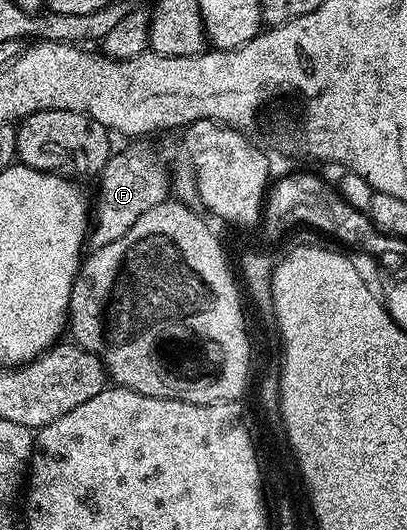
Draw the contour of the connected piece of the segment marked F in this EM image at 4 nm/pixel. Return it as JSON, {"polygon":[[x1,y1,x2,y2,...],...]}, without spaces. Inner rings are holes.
{"polygon":[[131,144,128,150,112,153,111,158,105,164,103,173,98,175,99,195,93,198,93,217,89,222,89,246,91,250,100,250,105,248,105,244,113,244,113,240,121,240,121,236,125,236,125,232,129,232,129,228,133,228,133,224,137,224,137,220,141,220,141,216,145,216,145,212,149,212,149,208,153,208,157,204,168,201,169,191,172,189,173,182,169,177,169,170,163,167,163,162,159,159,159,154,151,146,135,146,139,144]]}

